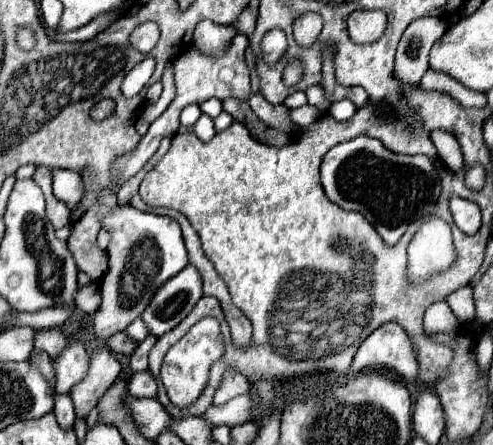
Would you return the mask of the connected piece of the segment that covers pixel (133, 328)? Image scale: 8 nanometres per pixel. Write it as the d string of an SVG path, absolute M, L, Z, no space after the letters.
M137 318L133 324L129 324L129 326L125 328L125 334L127 334L129 338L133 338L133 340L141 342L141 340L145 340L145 338L147 338L149 328L145 326L145 322L143 322L141 318Z

